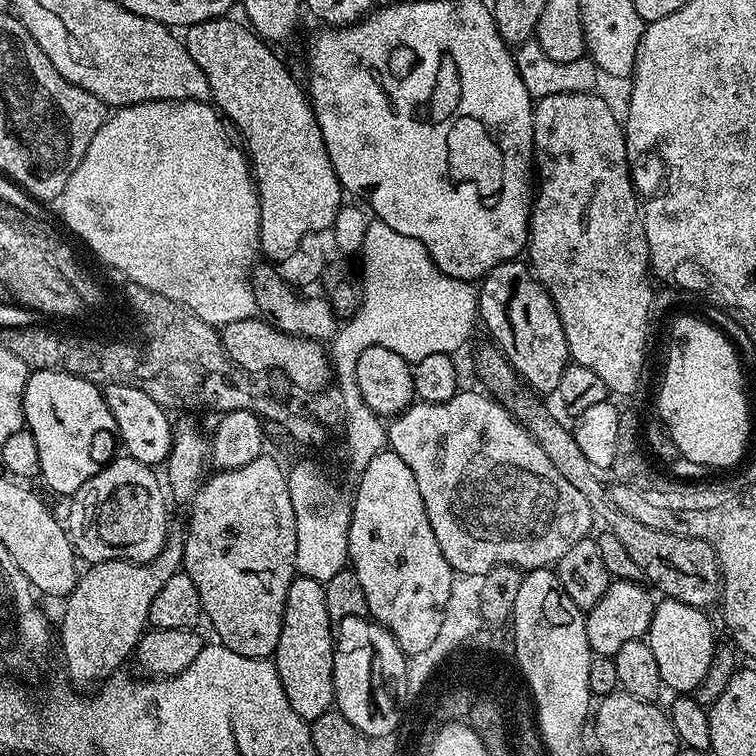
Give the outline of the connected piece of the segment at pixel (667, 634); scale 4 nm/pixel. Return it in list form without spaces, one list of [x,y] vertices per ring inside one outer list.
[[[664,598],[657,603],[650,618],[646,639],[658,662],[660,683],[665,689],[673,688],[673,693],[676,694],[692,694],[707,676],[710,662],[718,647],[708,614],[705,609],[674,599]]]

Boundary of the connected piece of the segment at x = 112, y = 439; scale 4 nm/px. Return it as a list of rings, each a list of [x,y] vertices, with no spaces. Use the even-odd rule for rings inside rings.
[[[35,370],[29,375],[24,391],[24,423],[38,442],[39,479],[52,492],[71,498],[87,480],[94,478],[117,455],[118,437],[114,414],[104,401],[104,393],[86,378],[54,370]]]

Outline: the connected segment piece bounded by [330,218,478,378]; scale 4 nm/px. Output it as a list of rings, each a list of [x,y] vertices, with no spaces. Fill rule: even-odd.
[[[372,218],[368,221],[365,240],[362,242],[358,252],[361,257],[364,256],[364,284],[362,283],[360,307],[356,309],[354,315],[349,319],[353,320],[345,328],[343,325],[330,341],[330,363],[337,377],[339,375],[348,376],[348,378],[355,377],[358,358],[362,354],[362,350],[370,350],[370,346],[386,346],[386,350],[394,350],[394,354],[398,354],[403,360],[415,362],[426,358],[429,354],[456,354],[456,351],[471,338],[472,327],[478,324],[477,289],[469,281],[450,278],[442,270],[438,270],[438,266],[428,256],[426,246],[422,246],[422,242],[418,242],[414,238],[406,238],[406,234],[398,234],[398,230],[386,226],[386,222]]]

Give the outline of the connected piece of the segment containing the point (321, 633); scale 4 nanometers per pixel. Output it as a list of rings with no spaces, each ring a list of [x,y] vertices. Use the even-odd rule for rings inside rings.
[[[297,575],[286,594],[282,634],[274,653],[276,673],[286,690],[286,702],[306,721],[314,721],[333,707],[334,694],[334,622],[326,610],[326,594],[321,581]]]

